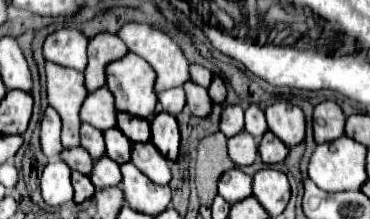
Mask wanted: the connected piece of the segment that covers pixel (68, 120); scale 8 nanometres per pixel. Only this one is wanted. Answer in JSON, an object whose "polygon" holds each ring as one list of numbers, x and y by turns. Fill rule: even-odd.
{"polygon":[[46,61,48,79,48,103,62,117,62,143,72,149,80,145,80,107,88,95,84,85,84,73,76,69,66,69]]}

